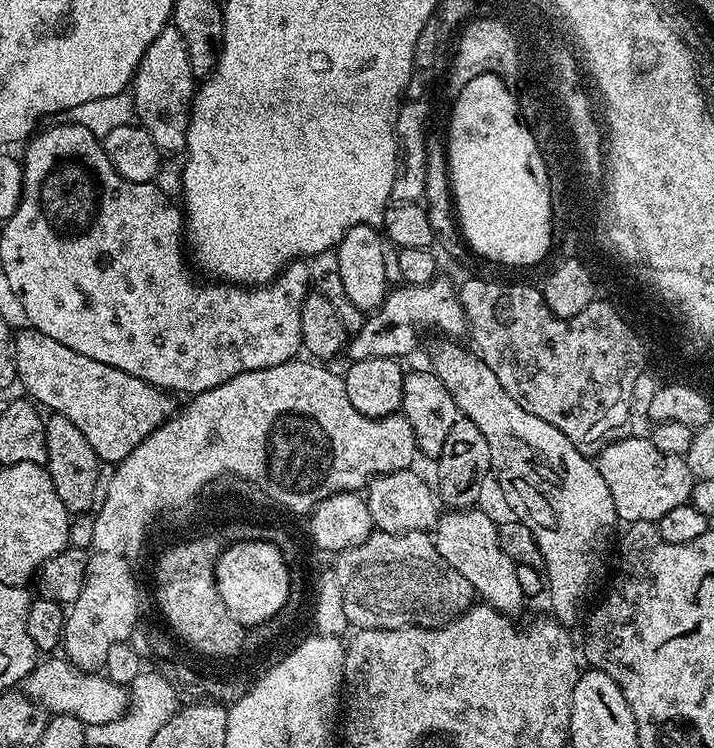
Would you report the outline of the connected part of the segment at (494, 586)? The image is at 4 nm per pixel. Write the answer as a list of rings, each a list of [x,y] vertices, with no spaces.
[[[473,506],[463,510],[448,510],[440,517],[440,523],[434,529],[434,539],[438,554],[442,554],[442,558],[446,558],[446,562],[450,562],[450,566],[454,566],[454,570],[458,570],[458,574],[462,574],[462,578],[466,578],[466,582],[470,582],[473,593],[483,603],[488,604],[494,610],[505,614],[516,614],[516,611],[526,603],[526,597],[522,586],[518,586],[518,570],[516,563],[508,557],[506,550],[502,550],[500,545],[500,529],[497,521],[492,521],[484,512],[479,512],[479,507]]]

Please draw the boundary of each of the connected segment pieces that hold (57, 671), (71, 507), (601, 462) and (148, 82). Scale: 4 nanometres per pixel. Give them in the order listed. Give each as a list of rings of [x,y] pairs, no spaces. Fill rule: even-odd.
[[[60,654],[41,659],[35,670],[23,680],[22,691],[49,713],[77,716],[85,726],[114,721],[123,715],[129,706],[129,695],[123,684],[109,680],[107,675],[99,671],[78,668]]]
[[[55,414],[49,415],[44,421],[44,429],[46,430],[46,454],[48,455],[46,467],[54,482],[54,490],[58,490],[58,498],[62,498],[62,506],[66,506],[70,514],[87,513],[97,503],[98,489],[102,484],[100,457],[94,454],[90,442],[86,442],[86,434],[82,434],[82,430],[78,430],[78,426],[70,422],[70,418]]]
[[[628,436],[607,444],[594,463],[610,490],[610,498],[614,498],[614,510],[621,521],[655,522],[662,514],[674,510],[674,506],[691,501],[694,477],[685,457],[662,454],[651,439],[644,437],[643,440],[640,436]]]
[[[174,26],[163,28],[158,38],[146,46],[146,54],[142,54],[142,62],[138,62],[138,70],[130,85],[136,107],[135,119],[148,131],[150,138],[154,138],[161,153],[180,154],[185,151],[188,114],[197,87],[198,80],[192,74],[188,47],[186,42],[182,42],[182,34],[178,34]]]

